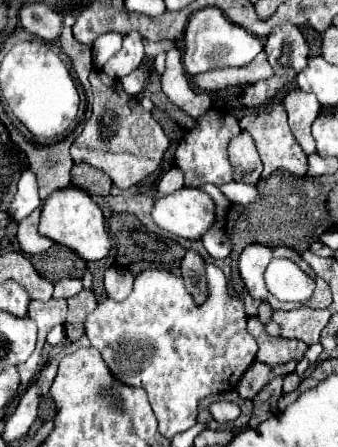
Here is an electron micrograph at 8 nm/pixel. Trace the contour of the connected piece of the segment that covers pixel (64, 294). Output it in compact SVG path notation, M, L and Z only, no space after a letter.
M62 279L54 285L54 297L56 299L70 299L82 291L80 279Z

